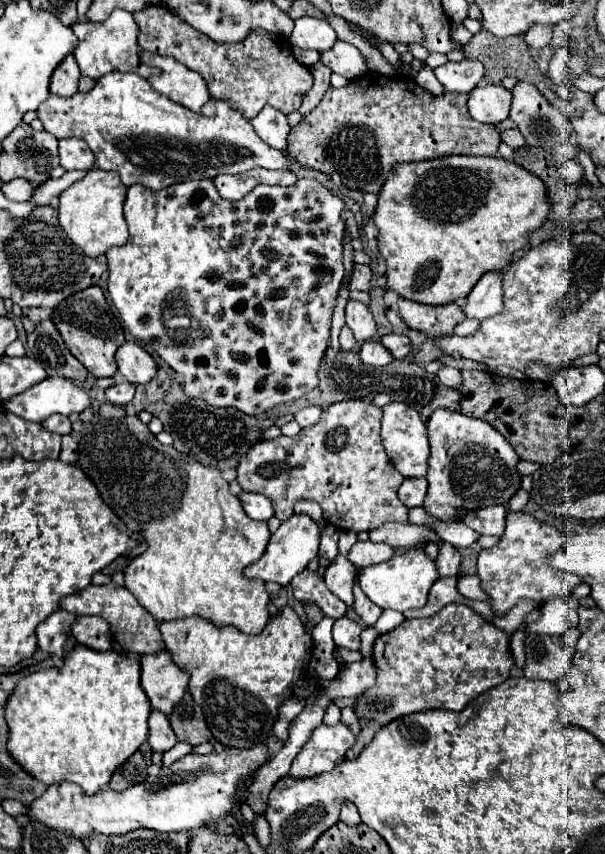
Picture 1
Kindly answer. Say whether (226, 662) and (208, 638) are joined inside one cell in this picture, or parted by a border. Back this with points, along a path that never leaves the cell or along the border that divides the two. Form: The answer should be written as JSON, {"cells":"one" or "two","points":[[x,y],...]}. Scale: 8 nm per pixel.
{"cells":"one","points":[[217,650]]}

